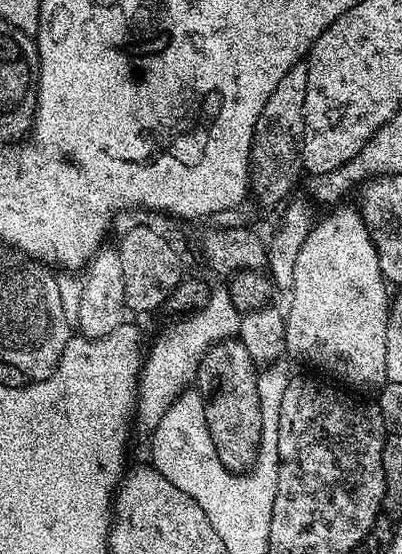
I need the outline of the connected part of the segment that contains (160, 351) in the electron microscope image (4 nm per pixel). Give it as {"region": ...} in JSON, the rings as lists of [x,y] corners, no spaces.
{"region":[[[214,286],[207,297],[207,305],[195,313],[177,317],[153,344],[148,344],[145,362],[137,380],[137,405],[135,419],[152,433],[163,421],[163,413],[181,394],[194,386],[197,370],[207,353],[219,341],[238,338],[237,330],[241,324],[242,312],[235,309],[228,290],[224,286]]]}

